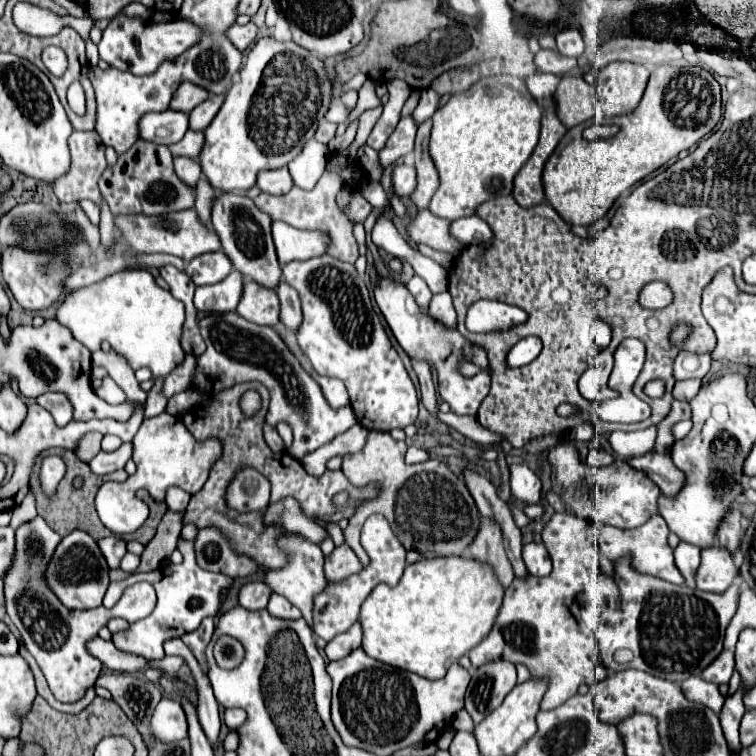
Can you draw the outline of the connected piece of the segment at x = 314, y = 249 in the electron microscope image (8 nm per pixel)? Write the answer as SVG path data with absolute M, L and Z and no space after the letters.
M273 221L273 241L281 265L289 261L319 257L327 251L327 245L331 245L329 235L325 235L323 231L291 229L291 225L281 221Z

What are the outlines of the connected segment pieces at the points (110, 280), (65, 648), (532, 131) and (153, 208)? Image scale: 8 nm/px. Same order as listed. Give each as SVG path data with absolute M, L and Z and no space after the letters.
M125 269L105 277L99 283L77 289L65 297L65 301L57 309L57 321L71 329L73 337L77 337L89 351L97 351L101 341L109 341L109 345L121 353L133 369L149 367L153 377L169 375L171 369L179 363L179 333L177 327L183 323L183 305L165 289L155 283L155 277L145 269Z
M35 517L23 525L19 525L15 529L15 555L13 555L13 563L11 567L5 571L5 607L7 607L7 615L11 617L11 621L15 623L15 627L19 629L21 637L23 637L23 643L25 647L29 649L29 653L35 657L37 665L41 667L55 699L59 699L61 703L75 703L77 699L85 697L87 689L95 685L97 681L97 675L101 673L101 661L97 657L93 657L89 651L87 651L87 643L91 639L95 639L99 635L99 629L101 627L107 627L109 619L111 617L121 617L129 623L133 621L139 621L147 615L151 615L153 607L155 607L155 589L149 585L149 583L137 583L137 585L131 585L123 597L119 599L119 603L113 607L113 609L105 609L103 605L97 607L97 609L91 609L91 611L71 611L67 609L59 599L57 595L51 591L51 587L47 585L47 567L53 559L53 553L57 549L57 545L61 543L61 535L57 531L53 531L43 517Z
M503 75L507 81L489 81L453 95L433 115L429 151L441 177L441 185L429 203L429 211L449 221L469 217L475 209L499 195L511 195L513 179L539 141L545 109L525 91L525 81Z
M139 139L125 155L119 155L117 165L105 169L99 189L113 215L165 215L195 205L195 187L189 187L177 177L169 147L145 139Z

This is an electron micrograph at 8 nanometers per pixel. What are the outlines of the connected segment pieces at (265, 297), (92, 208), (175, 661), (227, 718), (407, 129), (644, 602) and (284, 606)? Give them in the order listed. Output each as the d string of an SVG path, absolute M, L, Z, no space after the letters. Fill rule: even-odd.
M255 281L245 283L245 295L241 297L241 303L237 305L237 313L241 313L247 321L255 325L275 327L281 323L279 319L281 303L277 293Z
M79 201L83 213L89 217L89 221L93 225L99 225L99 207L93 203L93 201Z
M165 657L165 659L161 660L150 660L149 661L149 668L150 667L157 667L160 669L165 669L169 675L177 675L177 669L183 665L185 661L183 661L183 657Z
M227 709L223 715L223 721L229 729L239 729L247 721L247 713L243 709Z
M413 115L401 117L397 129L389 137L389 143L385 145L385 151L379 151L381 165L391 165L399 157L409 155L415 147L415 133L417 133L417 121L413 119Z
M629 557L613 563L613 579L619 589L619 603L615 609L605 607L601 625L597 629L597 643L603 665L611 671L639 669L649 675L681 683L701 671L723 651L725 629L737 611L739 587L731 585L725 593L705 593L687 585L673 585L659 577L639 573ZM633 649L629 663L617 663L615 651Z
M277 593L271 595L267 611L277 619L299 619L301 617L301 611L297 611L297 607L293 607L285 597L281 597Z

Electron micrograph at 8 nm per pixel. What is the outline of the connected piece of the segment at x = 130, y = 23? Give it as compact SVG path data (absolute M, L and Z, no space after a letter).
M119 13L103 31L103 37L99 41L99 57L111 67L117 67L119 71L129 71L133 75L151 75L161 63L175 61L185 49L195 45L199 41L199 33L199 27L189 21L177 19L167 23L155 23L151 19L127 17Z

